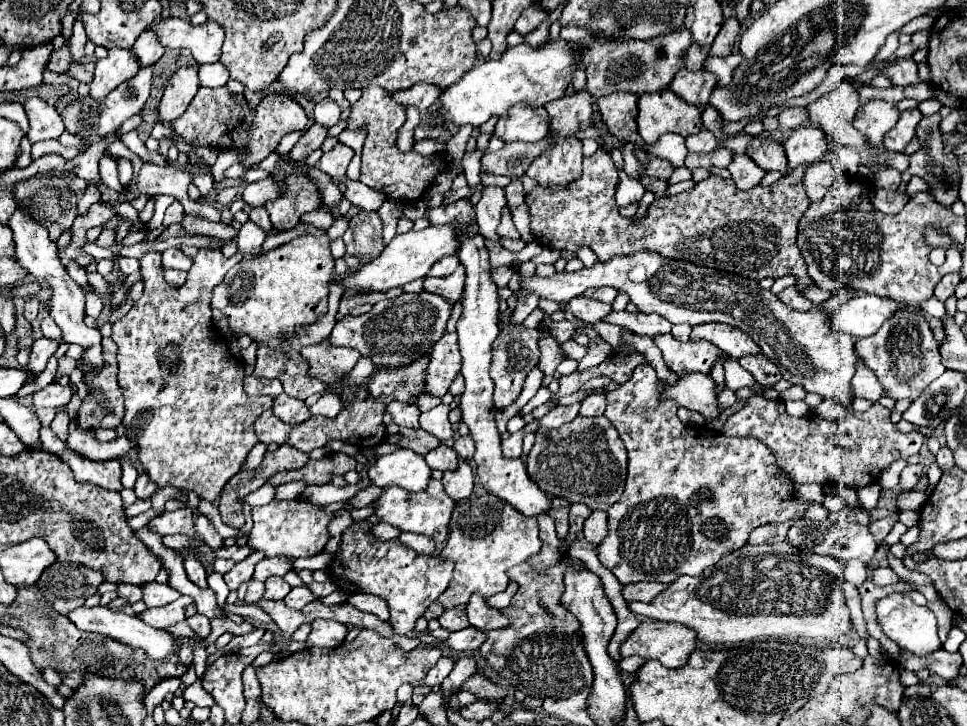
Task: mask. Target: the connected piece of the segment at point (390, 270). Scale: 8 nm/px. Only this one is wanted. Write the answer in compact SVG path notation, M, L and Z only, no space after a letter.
M453 224L443 226L429 226L425 230L411 230L407 234L397 234L391 244L381 252L377 260L371 260L367 266L363 266L359 272L355 272L351 278L343 282L343 288L369 288L375 292L385 292L393 286L403 286L407 282L413 282L417 278L427 276L429 268L443 256L451 256L459 250L463 232Z

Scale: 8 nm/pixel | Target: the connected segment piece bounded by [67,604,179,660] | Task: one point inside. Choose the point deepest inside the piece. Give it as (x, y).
(128, 629)

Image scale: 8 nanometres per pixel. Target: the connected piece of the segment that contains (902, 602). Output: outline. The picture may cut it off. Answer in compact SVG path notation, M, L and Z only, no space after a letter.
M889 594L889 598L883 598L877 602L877 618L883 628L883 632L899 644L901 650L911 652L915 656L927 656L935 650L941 650L941 640L937 636L937 618L927 606L915 604L909 596L903 594Z

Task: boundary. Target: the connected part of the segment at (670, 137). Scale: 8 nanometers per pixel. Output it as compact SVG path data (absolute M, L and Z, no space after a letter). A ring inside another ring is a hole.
M665 134L661 136L655 144L645 146L645 150L651 156L659 156L659 158L667 158L671 164L675 162L675 168L683 166L683 160L687 156L687 146L685 146L685 138L679 134Z

